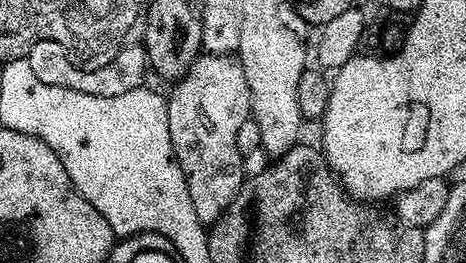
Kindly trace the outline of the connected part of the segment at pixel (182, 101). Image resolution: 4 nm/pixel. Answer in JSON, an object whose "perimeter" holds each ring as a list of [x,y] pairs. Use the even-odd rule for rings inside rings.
{"perimeter":[[[208,52],[202,53],[191,64],[191,68],[187,73],[176,81],[177,86],[173,90],[173,95],[168,95],[167,101],[169,107],[167,108],[167,124],[169,125],[169,131],[171,132],[171,144],[173,145],[173,154],[177,158],[179,168],[183,172],[183,176],[187,180],[187,188],[191,192],[191,204],[195,208],[195,216],[206,224],[212,224],[214,222],[220,222],[223,215],[225,215],[233,201],[239,196],[237,190],[241,186],[241,182],[246,181],[245,177],[245,163],[243,161],[243,155],[239,152],[237,147],[237,141],[239,140],[239,127],[245,123],[251,116],[249,105],[251,104],[251,92],[247,88],[247,76],[243,76],[243,64],[232,54],[210,54]]]}

